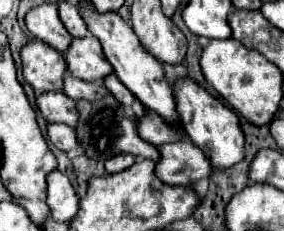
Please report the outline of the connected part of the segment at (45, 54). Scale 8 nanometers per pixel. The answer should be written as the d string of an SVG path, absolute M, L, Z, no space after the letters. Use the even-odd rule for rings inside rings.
M29 41L21 49L21 71L35 91L61 91L65 63L63 55L43 41Z

